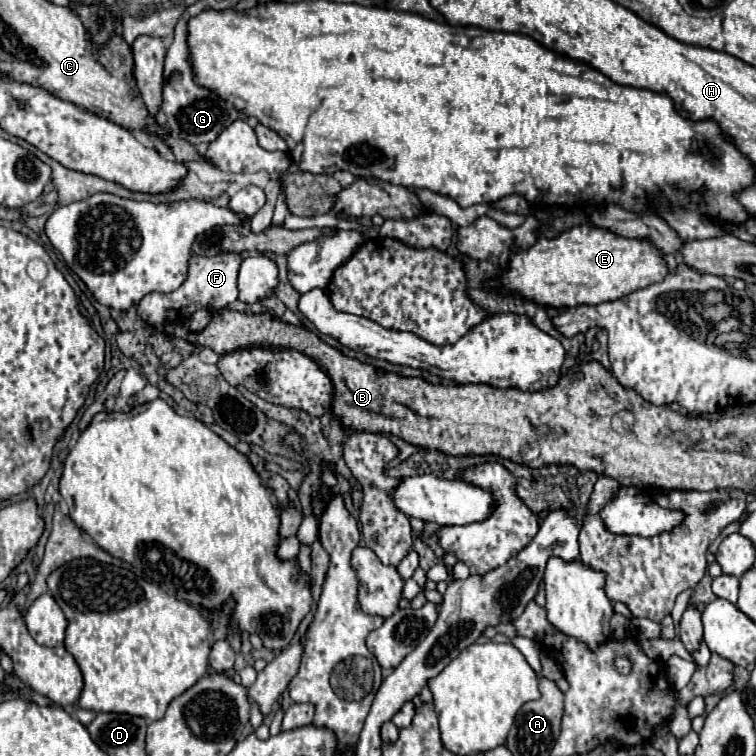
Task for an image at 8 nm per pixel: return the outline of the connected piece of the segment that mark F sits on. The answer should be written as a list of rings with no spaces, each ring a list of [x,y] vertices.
[[[219,253],[215,257],[199,257],[193,255],[189,259],[189,275],[183,285],[171,293],[149,293],[137,305],[137,315],[155,327],[161,327],[167,321],[183,321],[189,319],[197,309],[211,305],[211,309],[223,309],[233,303],[239,295],[237,291],[237,271],[241,267],[241,257],[237,253]]]

